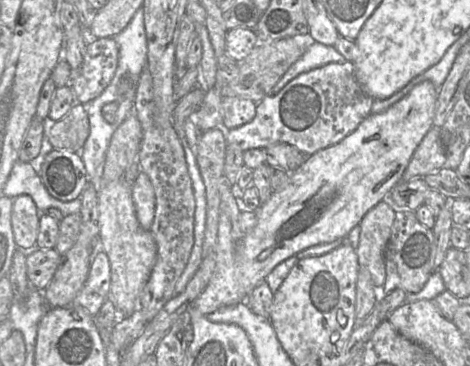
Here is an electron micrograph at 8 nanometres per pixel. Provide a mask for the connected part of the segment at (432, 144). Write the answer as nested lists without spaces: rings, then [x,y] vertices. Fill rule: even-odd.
[[[433,126],[417,146],[401,181],[423,178],[443,168],[445,162],[446,152],[441,139],[441,127]]]

